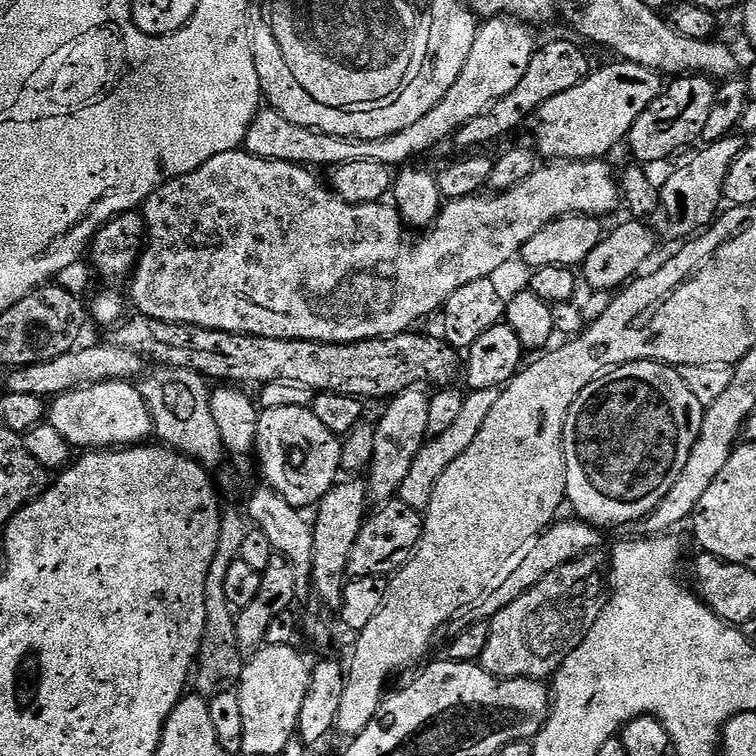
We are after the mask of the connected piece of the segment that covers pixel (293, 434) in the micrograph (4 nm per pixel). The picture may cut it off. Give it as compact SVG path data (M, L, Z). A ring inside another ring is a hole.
M278 404L275 408L267 409L262 416L262 431L258 436L258 452L260 448L260 464L264 467L264 476L267 487L271 488L273 492L278 493L282 498L286 498L286 502L290 502L298 510L304 510L304 507L314 506L319 503L321 497L325 495L332 488L332 485L337 483L338 476L336 476L336 468L341 467L340 462L340 446L341 441L330 430L326 430L326 426L322 426L322 422L318 422L318 418L312 413L311 407L301 406L298 404Z

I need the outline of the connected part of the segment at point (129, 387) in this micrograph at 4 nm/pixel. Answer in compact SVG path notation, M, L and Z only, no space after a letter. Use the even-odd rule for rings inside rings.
M103 380L61 392L51 401L47 423L52 424L62 438L80 450L112 450L117 446L136 446L153 435L152 419L141 391L126 380Z

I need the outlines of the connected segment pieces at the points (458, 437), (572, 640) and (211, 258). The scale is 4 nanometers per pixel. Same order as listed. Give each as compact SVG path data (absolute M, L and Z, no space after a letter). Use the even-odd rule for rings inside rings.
M487 388L481 392L469 391L467 395L463 397L452 424L444 432L433 435L421 445L412 459L408 474L406 474L403 482L397 488L397 499L406 502L408 506L416 511L421 511L428 507L429 496L437 478L441 476L443 470L455 456L468 449L468 444L472 441L472 437L476 435L476 430L480 427L481 420L488 415L488 410L495 402L498 392L497 389Z
M580 554L575 558L569 558L563 564L558 564L551 568L544 576L540 577L536 583L532 584L524 591L521 596L514 598L514 602L510 602L502 610L498 610L488 624L488 636L484 640L484 649L480 651L479 665L486 669L491 676L500 676L503 680L513 680L514 678L548 678L555 673L562 657L579 641L582 633L600 616L600 612L604 609L606 603L606 576L600 573L600 560L596 554Z
M233 150L231 152L223 152L222 154L214 154L212 158L202 162L197 165L193 172L188 172L184 176L176 176L173 180L165 180L164 183L159 184L158 187L153 189L149 193L146 199L143 201L142 208L144 208L144 220L142 216L142 224L148 227L148 245L143 248L139 253L138 259L134 264L134 271L131 273L132 276L132 304L137 313L141 316L149 316L155 320L161 320L162 322L174 322L175 324L193 324L194 326L202 326L203 328L209 328L215 332L241 332L247 336L261 336L262 338L282 338L283 340L309 340L310 342L326 342L327 344L353 344L359 340L379 340L381 336L396 336L399 332L407 332L413 327L412 323L415 320L420 320L423 316L428 316L431 312L439 313L444 307L445 301L448 300L448 296L454 292L454 290L466 286L470 282L475 280L483 280L485 278L491 277L492 271L495 268L500 268L504 263L507 262L511 256L519 253L521 245L525 244L528 239L535 233L538 229L541 229L546 222L550 222L554 218L559 216L565 216L571 212L578 212L581 216L595 216L597 218L604 218L607 212L612 212L615 210L616 206L618 208L618 180L610 169L604 165L605 161L603 159L597 158L594 160L553 160L551 162L544 162L541 168L533 167L531 171L524 176L523 179L517 181L512 187L497 191L496 196L484 196L485 194L475 194L471 196L462 197L460 199L449 199L447 203L440 208L436 213L435 220L431 224L427 225L424 237L415 244L410 237L404 236L405 229L402 227L402 221L395 209L395 207L389 206L384 202L377 202L374 204L351 204L346 202L341 196L336 195L332 191L331 187L319 184L314 177L311 176L309 169L307 167L298 164L287 164L286 162L278 162L277 160L263 160L257 156L251 156L249 152L243 150Z

